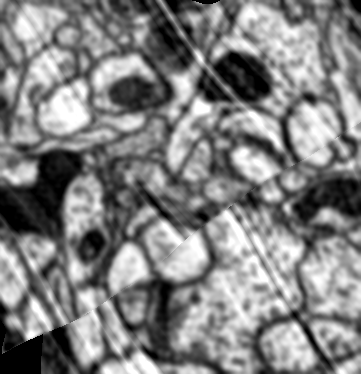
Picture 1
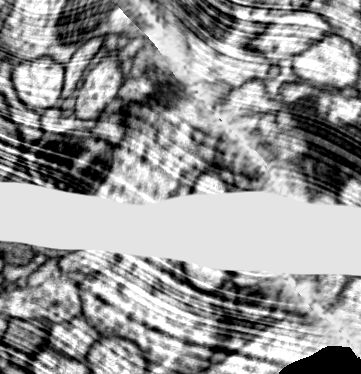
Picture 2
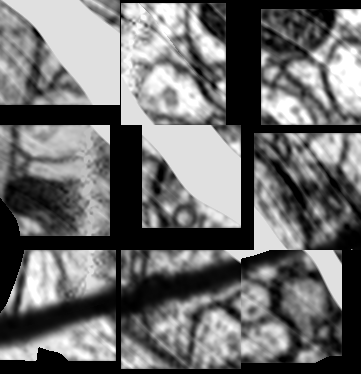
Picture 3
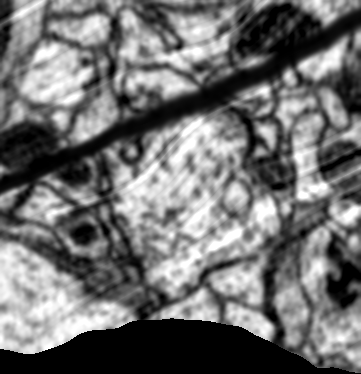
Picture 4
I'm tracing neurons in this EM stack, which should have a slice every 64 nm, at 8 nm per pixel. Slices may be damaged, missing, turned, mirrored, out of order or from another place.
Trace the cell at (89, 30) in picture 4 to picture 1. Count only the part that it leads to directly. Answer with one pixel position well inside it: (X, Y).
(123, 83)

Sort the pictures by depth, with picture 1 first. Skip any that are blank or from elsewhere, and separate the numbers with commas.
1, 2, 3, 4

